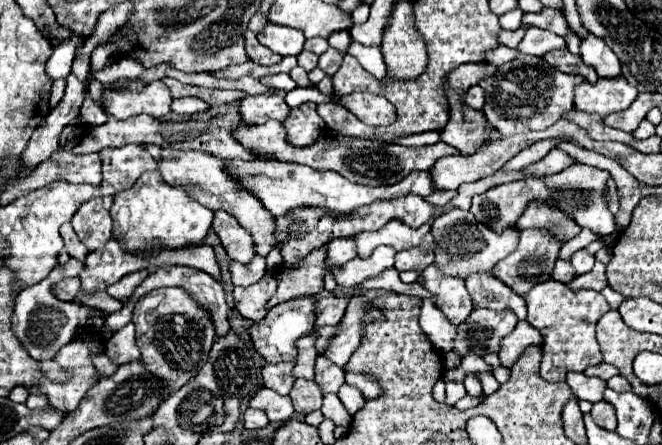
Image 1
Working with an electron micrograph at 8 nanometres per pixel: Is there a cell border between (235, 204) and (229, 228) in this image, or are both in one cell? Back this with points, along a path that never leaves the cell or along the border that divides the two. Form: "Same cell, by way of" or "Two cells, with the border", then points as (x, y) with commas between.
Two cells, with the border (214, 211), (225, 210), (236, 218), (240, 226), (244, 227), (244, 230), (247, 230), (252, 235), (252, 242), (255, 243), (255, 255)

